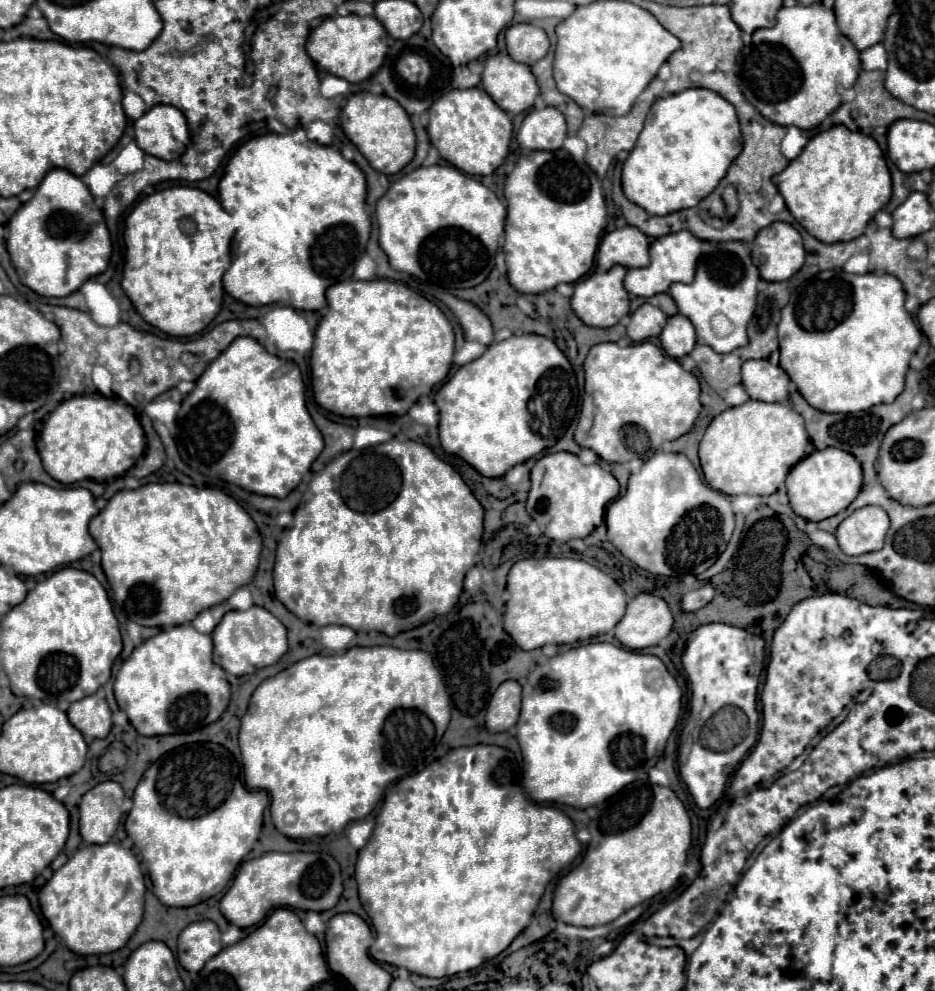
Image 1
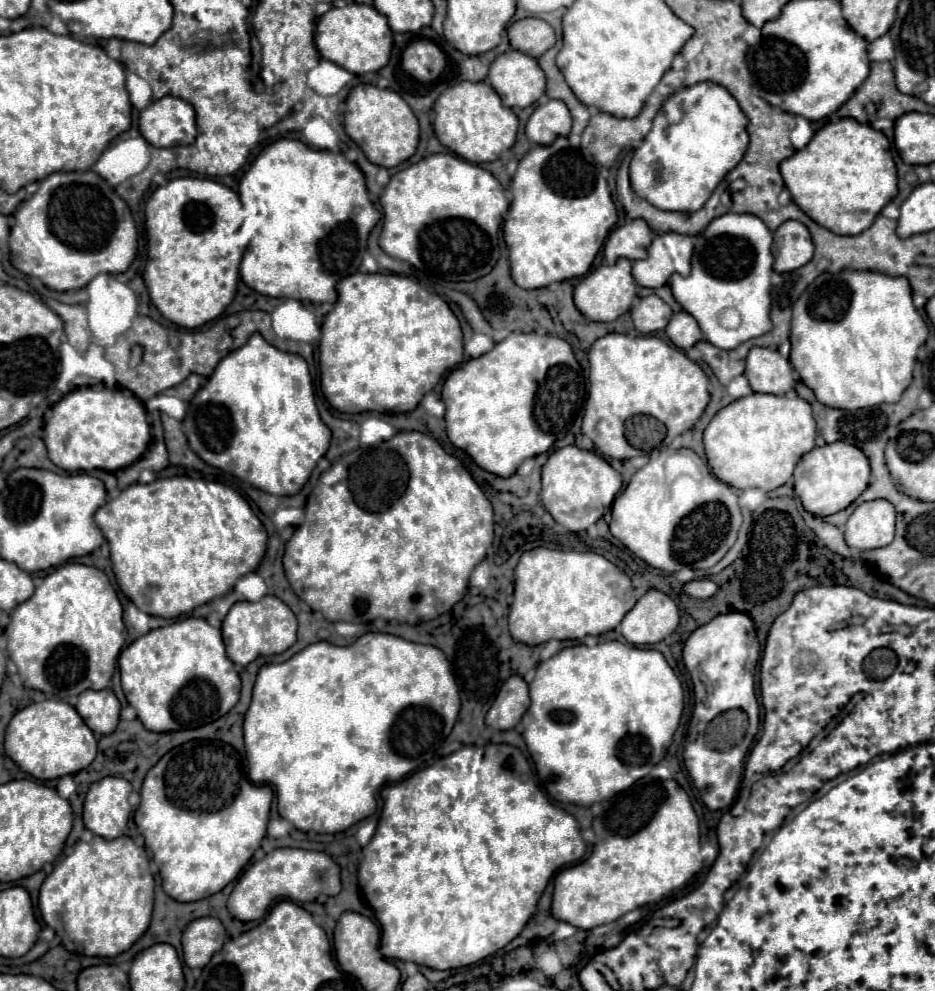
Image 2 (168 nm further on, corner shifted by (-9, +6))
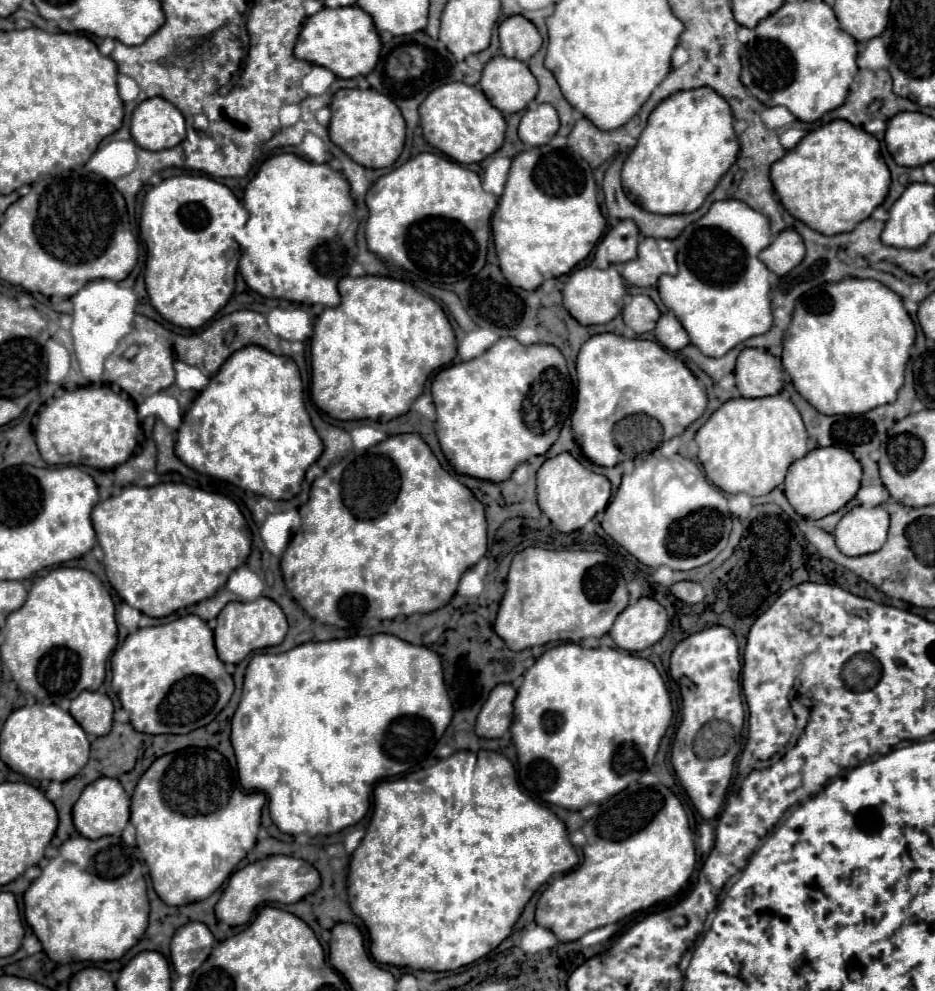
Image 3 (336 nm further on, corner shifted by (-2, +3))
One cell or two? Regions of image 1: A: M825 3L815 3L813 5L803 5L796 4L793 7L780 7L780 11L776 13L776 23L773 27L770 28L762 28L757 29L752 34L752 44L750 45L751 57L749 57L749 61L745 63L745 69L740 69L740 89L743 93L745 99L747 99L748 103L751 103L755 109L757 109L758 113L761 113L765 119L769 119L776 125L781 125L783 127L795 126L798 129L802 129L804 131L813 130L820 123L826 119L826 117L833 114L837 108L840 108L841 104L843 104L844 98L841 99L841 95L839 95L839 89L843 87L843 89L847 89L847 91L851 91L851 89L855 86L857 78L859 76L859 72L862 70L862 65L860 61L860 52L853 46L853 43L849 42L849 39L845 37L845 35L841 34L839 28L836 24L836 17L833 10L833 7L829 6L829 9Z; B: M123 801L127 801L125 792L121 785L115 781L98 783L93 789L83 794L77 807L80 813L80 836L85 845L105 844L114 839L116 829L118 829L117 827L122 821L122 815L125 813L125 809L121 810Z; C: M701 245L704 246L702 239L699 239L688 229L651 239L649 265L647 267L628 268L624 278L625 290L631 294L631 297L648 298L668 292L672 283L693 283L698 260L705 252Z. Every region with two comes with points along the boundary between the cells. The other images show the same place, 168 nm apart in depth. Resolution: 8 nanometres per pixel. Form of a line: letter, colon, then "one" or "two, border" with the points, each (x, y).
A: one
B: one
C: one

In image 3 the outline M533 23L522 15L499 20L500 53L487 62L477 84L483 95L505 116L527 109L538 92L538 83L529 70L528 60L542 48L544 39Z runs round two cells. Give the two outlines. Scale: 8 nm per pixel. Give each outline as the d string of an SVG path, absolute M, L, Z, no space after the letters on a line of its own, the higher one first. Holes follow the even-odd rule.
M522 15L499 20L500 53L507 58L528 63L528 60L542 48L544 41L533 23Z
M501 53L487 62L480 78L480 91L505 116L527 109L538 92L528 63Z

